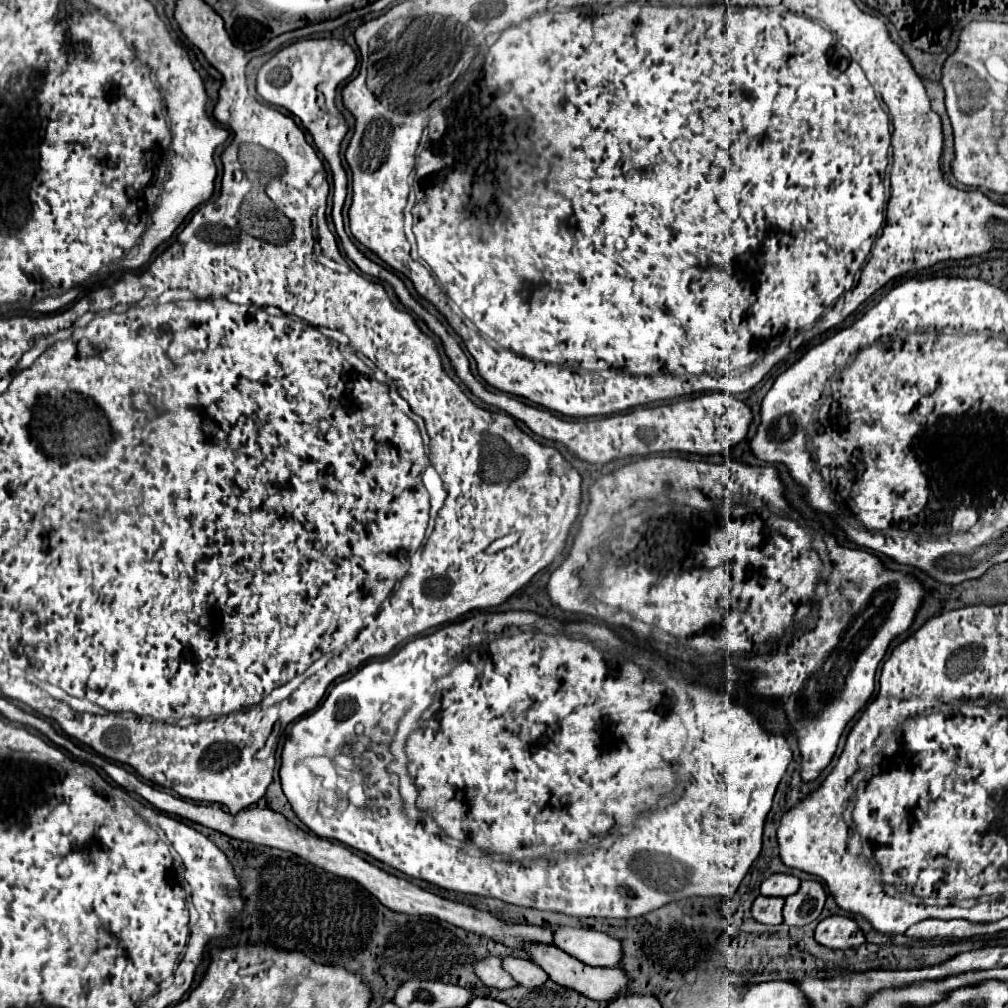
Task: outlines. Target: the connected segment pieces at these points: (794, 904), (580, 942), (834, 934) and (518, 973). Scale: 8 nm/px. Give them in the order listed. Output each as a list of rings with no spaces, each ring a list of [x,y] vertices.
[[[802,881],[798,893],[784,903],[784,923],[788,927],[804,927],[822,913],[826,895],[818,881]]]
[[[552,927],[554,943],[568,955],[590,967],[618,967],[622,961],[622,945],[618,939],[600,931]]]
[[[832,915],[820,921],[814,939],[828,949],[854,949],[866,941],[856,921],[844,915]]]
[[[506,957],[504,959],[504,969],[524,987],[534,989],[534,987],[542,987],[548,981],[548,975],[544,973],[544,969],[528,959],[518,959],[518,957]]]

